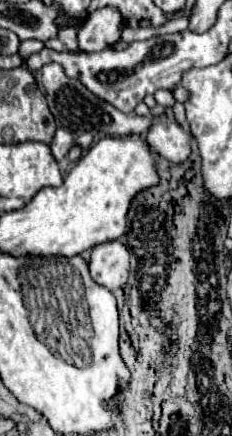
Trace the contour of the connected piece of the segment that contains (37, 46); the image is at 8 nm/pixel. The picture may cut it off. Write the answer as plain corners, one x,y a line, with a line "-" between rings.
23,41
23,43
19,45
19,55
21,55
23,59
27,59
31,53
41,51
41,49
43,49
43,43
41,43
41,41

